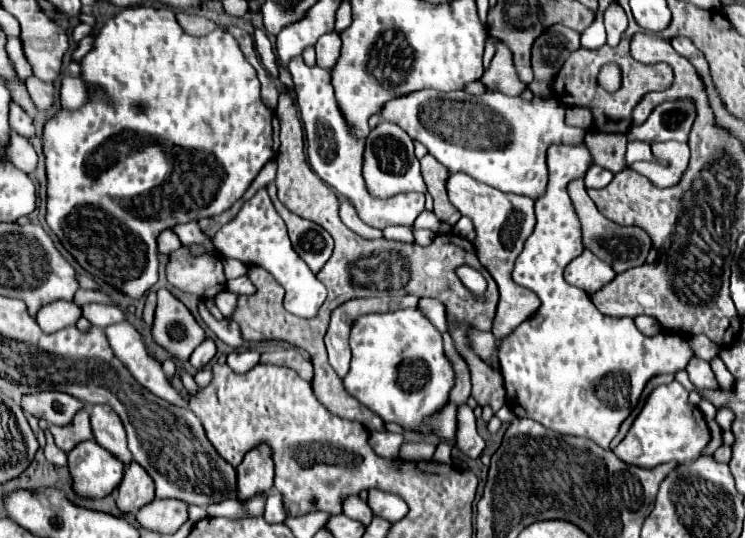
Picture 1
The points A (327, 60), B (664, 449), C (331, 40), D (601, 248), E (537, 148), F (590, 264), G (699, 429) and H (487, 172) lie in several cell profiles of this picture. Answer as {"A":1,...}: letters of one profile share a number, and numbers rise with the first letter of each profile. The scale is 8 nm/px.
{"A":1,"B":2,"C":1,"D":3,"E":4,"F":5,"G":2,"H":4}

